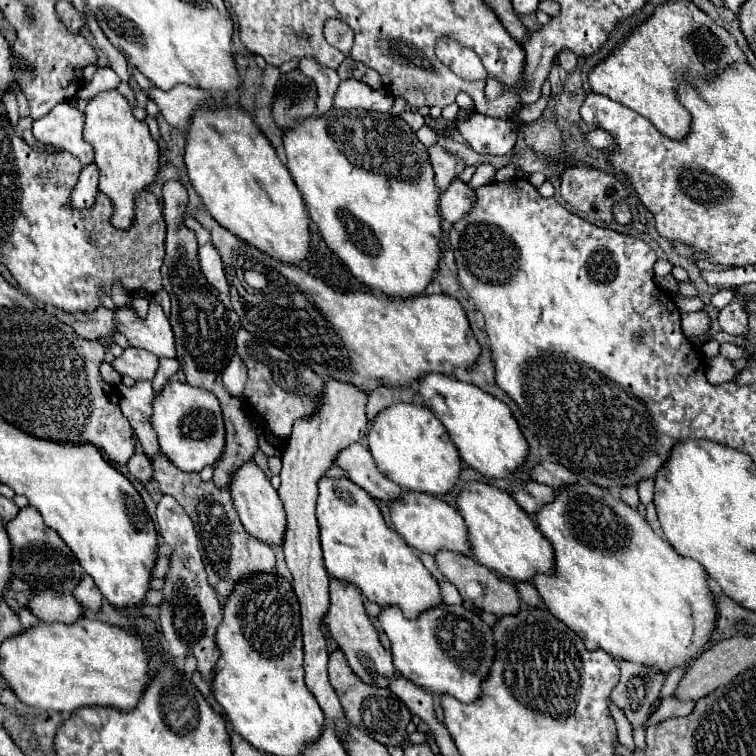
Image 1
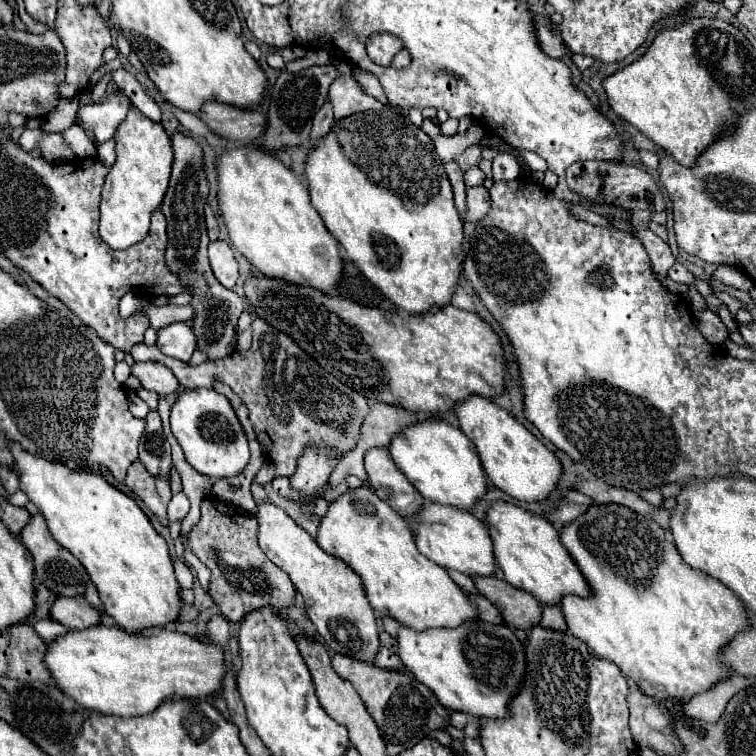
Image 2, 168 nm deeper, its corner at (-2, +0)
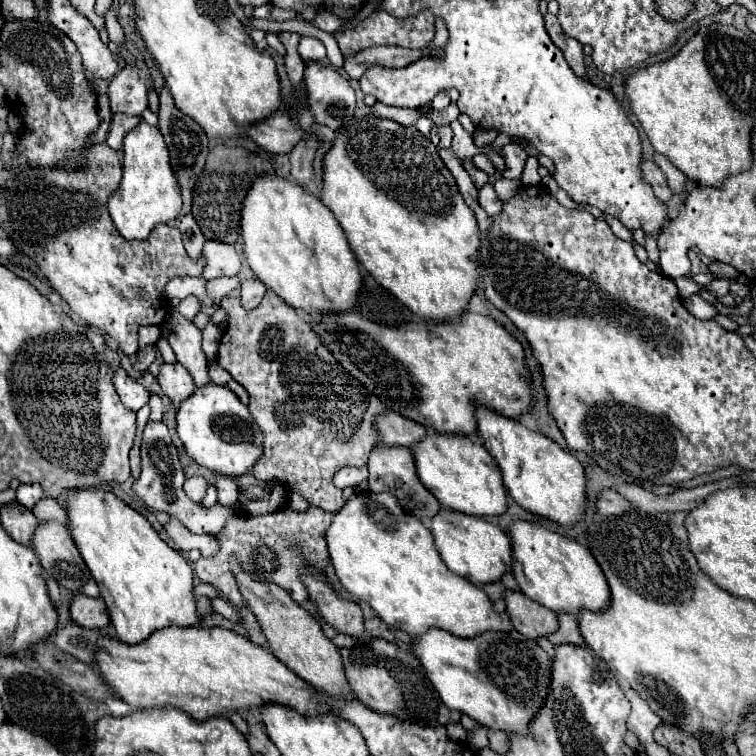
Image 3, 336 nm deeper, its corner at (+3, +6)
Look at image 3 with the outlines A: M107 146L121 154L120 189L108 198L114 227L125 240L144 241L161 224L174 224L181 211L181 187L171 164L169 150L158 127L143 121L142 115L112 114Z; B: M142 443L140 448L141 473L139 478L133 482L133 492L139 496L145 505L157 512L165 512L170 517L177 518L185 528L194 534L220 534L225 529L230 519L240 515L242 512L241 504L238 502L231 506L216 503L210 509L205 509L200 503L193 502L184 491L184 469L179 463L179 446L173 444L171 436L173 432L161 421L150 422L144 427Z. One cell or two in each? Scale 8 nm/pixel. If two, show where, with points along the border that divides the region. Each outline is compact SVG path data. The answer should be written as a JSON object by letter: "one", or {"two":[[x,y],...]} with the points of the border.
{"A":{"two":[[142,121],[123,137],[121,153]]},"B":"one"}

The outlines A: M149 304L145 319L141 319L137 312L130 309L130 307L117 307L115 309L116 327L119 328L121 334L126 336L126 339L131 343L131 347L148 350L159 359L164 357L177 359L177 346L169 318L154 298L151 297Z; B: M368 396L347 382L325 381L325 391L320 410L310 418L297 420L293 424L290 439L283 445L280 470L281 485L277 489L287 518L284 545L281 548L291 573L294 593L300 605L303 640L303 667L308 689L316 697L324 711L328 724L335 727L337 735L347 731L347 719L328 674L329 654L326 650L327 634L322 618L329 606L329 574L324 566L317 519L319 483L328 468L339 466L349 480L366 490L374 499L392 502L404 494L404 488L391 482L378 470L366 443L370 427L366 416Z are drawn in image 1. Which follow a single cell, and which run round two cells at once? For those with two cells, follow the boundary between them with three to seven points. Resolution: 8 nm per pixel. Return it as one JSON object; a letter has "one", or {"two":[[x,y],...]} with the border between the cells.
{"A":"one","B":{"two":[[365,442],[350,443],[335,457],[335,465]]}}

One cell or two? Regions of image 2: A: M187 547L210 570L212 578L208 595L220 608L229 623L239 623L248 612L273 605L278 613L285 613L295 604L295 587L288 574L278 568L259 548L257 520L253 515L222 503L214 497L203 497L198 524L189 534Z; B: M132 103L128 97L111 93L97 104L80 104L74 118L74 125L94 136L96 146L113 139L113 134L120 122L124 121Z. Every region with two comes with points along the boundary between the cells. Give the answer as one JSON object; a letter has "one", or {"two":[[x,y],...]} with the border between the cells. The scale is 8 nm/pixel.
{"A":"one","B":"one"}

